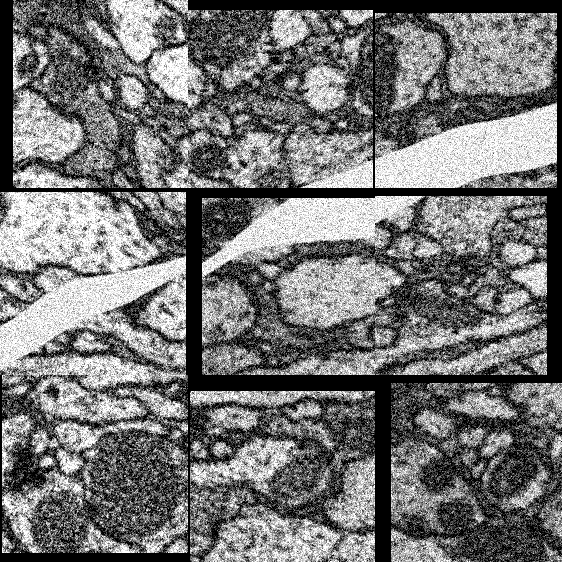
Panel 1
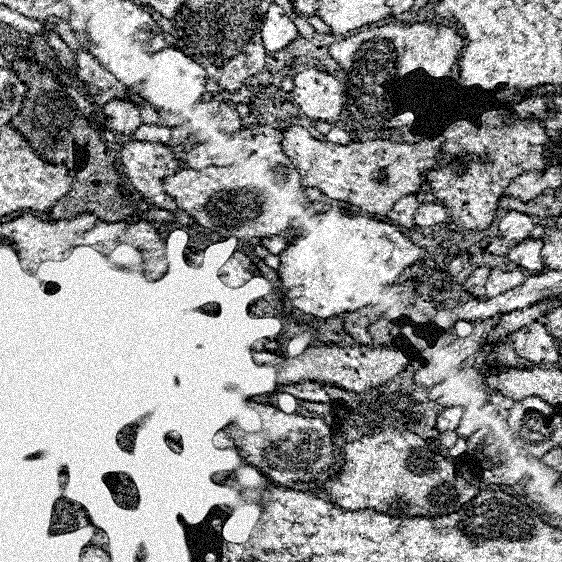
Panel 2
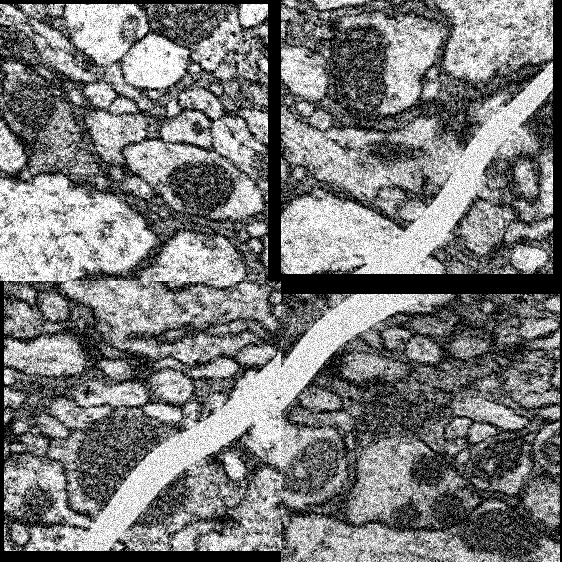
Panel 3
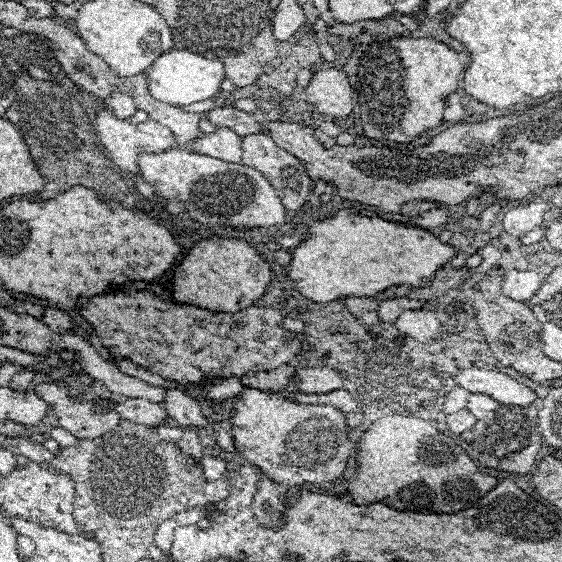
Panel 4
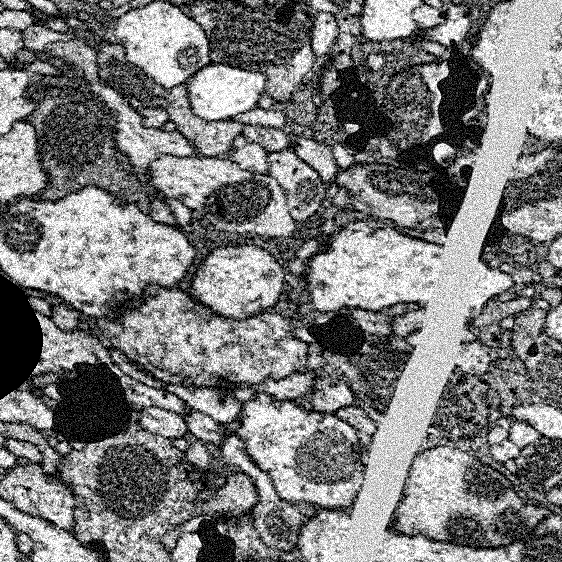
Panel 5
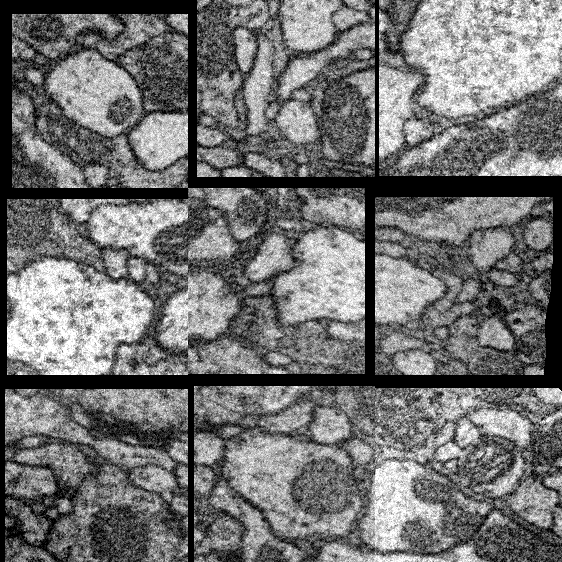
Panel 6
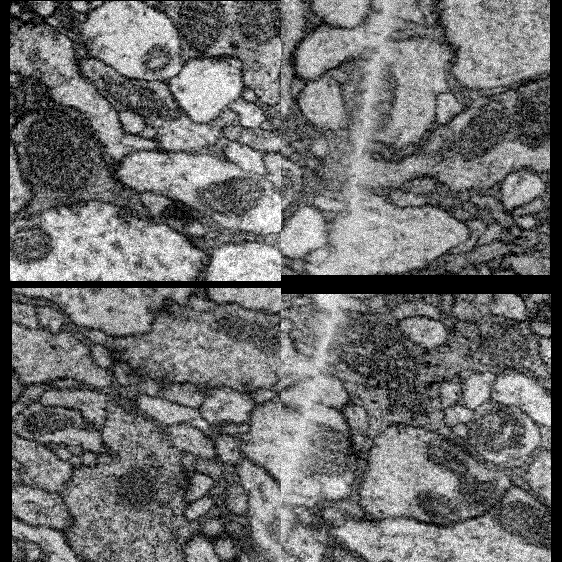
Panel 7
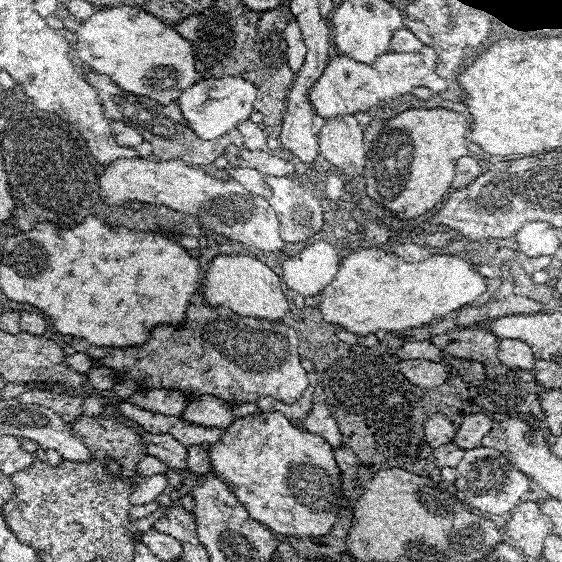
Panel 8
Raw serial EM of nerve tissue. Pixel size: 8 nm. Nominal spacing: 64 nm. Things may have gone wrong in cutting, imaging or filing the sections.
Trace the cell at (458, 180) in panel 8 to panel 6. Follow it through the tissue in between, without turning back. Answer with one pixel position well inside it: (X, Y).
(416, 133)

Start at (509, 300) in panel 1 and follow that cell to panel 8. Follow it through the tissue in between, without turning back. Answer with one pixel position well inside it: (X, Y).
(515, 354)

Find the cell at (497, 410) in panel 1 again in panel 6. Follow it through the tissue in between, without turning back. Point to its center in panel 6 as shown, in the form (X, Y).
(503, 424)

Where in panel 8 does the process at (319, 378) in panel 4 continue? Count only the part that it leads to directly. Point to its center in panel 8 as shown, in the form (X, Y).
(321, 421)

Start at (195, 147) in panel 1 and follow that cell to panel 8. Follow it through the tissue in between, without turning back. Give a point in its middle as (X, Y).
(254, 182)

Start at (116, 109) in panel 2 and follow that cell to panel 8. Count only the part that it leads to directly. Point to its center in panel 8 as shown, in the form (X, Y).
(126, 136)

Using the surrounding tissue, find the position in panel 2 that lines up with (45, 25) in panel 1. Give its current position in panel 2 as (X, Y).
(23, 51)

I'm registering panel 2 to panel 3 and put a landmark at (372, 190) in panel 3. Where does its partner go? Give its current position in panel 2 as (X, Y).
(388, 202)

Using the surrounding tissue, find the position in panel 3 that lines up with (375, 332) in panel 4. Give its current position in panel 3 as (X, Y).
(382, 354)

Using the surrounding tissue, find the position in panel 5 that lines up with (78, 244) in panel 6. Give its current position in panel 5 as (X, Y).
(126, 182)

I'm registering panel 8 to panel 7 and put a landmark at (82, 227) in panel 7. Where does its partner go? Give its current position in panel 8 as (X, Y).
(74, 242)

